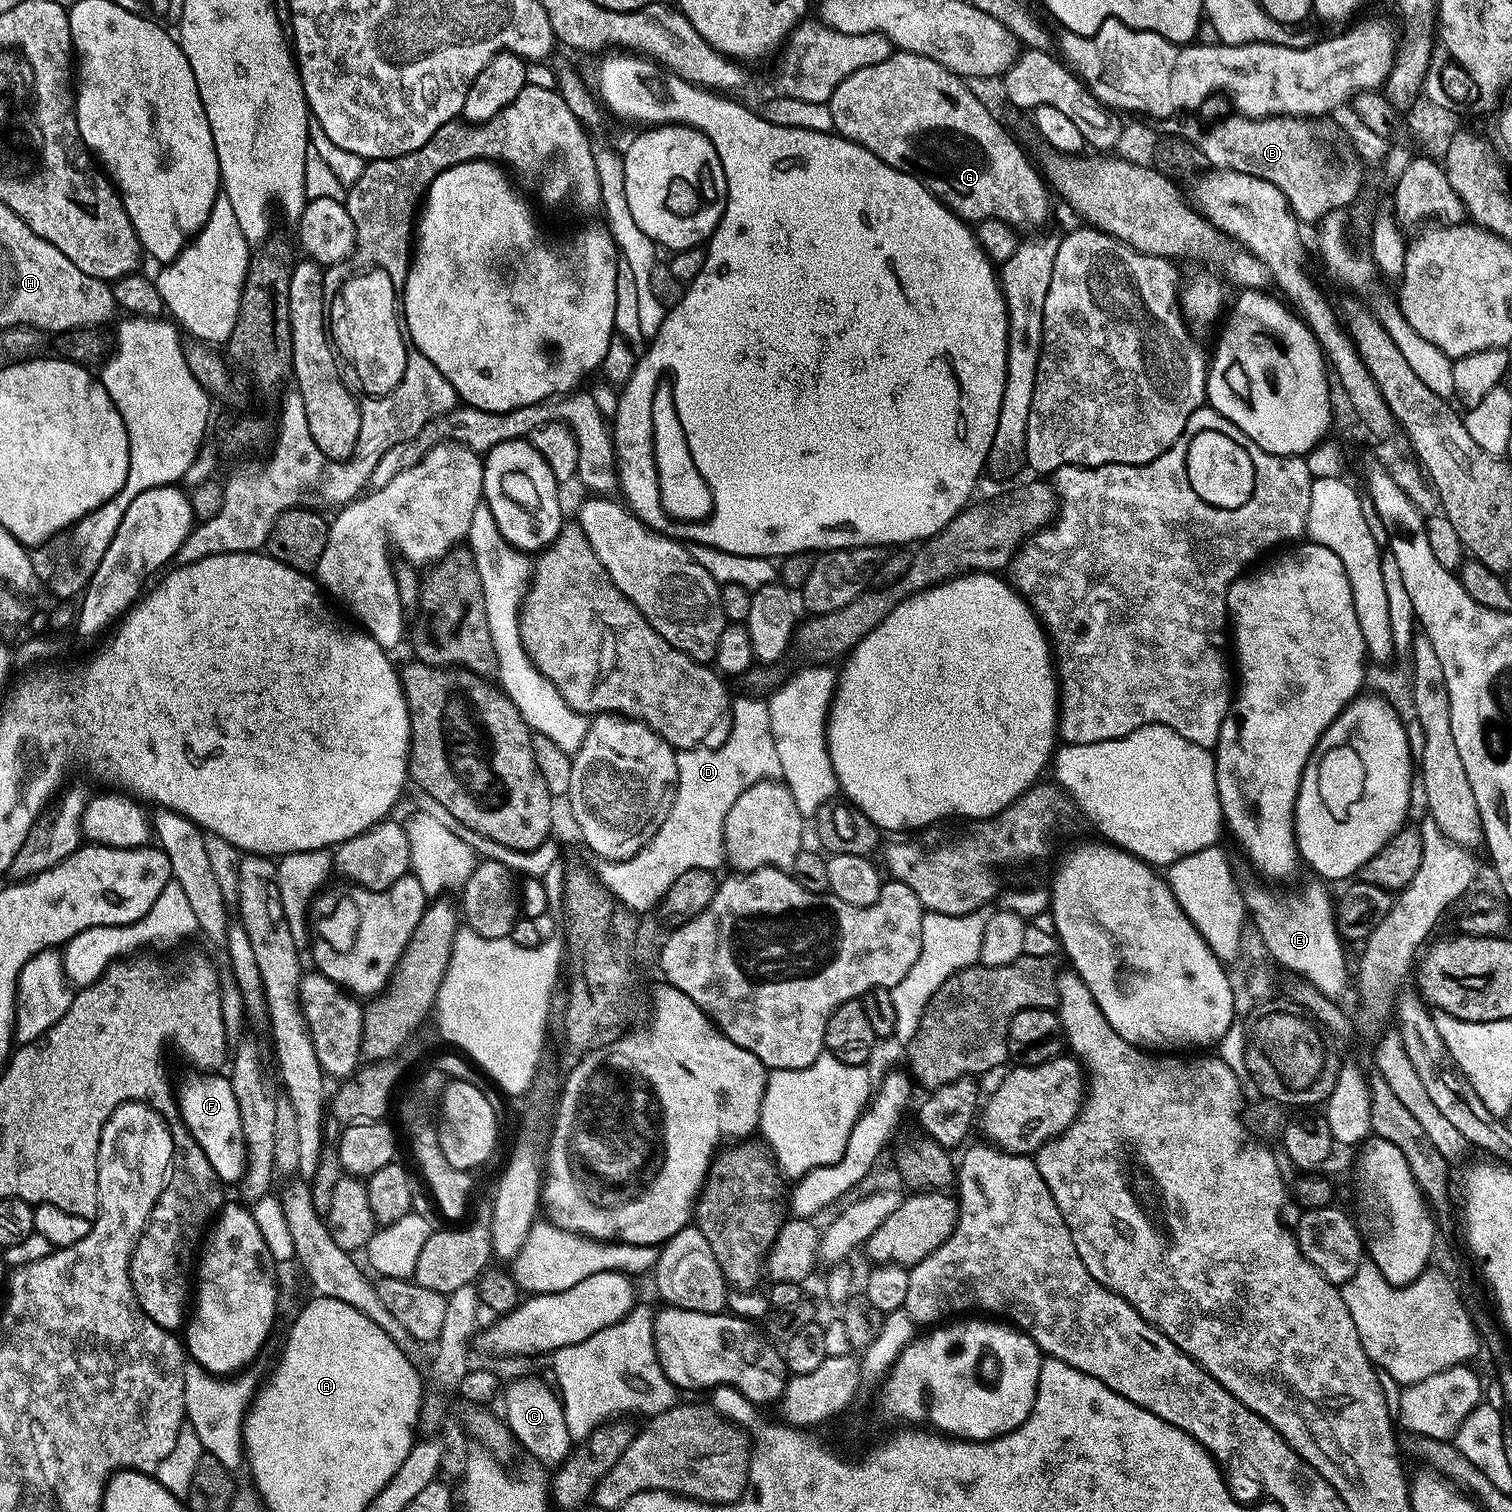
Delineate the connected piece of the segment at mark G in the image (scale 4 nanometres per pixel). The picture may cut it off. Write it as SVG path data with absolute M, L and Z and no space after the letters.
M896 50L893 51L890 58L886 58L882 62L874 62L874 66L862 66L862 70L854 70L854 74L850 74L850 78L844 78L838 84L834 90L834 94L827 102L830 114L833 116L832 127L844 139L861 144L863 148L873 152L879 160L886 162L894 170L910 174L915 180L922 182L922 186L926 186L926 190L930 190L951 212L955 212L965 222L1001 220L1002 222L1011 224L1017 230L1042 227L1047 222L1048 215L1052 212L1052 198L1054 199L1054 196L1050 191L1049 185L1038 173L1037 167L1035 170L1031 162L1028 161L1027 156L1020 149L1019 144L996 121L995 114L972 93L972 88L968 84L971 83L965 77L946 70L946 66L934 62L934 58L926 58L922 54Z

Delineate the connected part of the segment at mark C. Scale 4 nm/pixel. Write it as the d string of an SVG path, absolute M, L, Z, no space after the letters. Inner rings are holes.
M528 1376L525 1380L507 1381L502 1392L504 1414L502 1420L512 1432L515 1443L525 1448L540 1464L559 1466L567 1459L574 1447L570 1430L566 1430L566 1414L559 1395L551 1387L547 1388L540 1380Z

